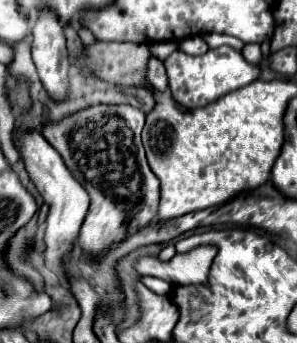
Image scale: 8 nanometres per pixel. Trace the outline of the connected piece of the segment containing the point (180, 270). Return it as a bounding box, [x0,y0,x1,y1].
[137,247,215,285]

